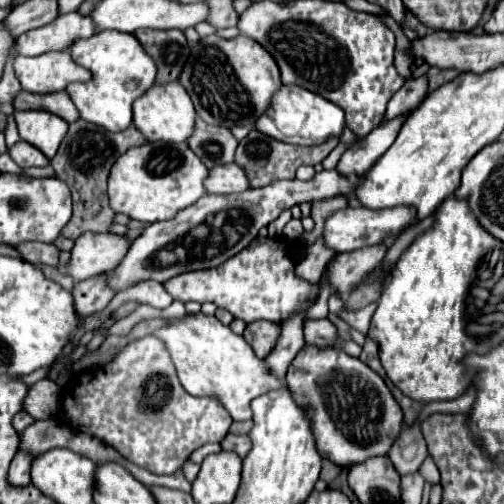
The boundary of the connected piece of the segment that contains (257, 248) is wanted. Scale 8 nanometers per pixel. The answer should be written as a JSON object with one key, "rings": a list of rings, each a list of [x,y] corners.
{"rings":[[[255,239],[247,245],[241,253],[219,265],[217,269],[203,269],[193,273],[183,273],[173,277],[171,281],[163,283],[165,289],[171,293],[173,299],[183,303],[197,301],[197,303],[215,303],[217,307],[227,309],[233,317],[243,319],[245,323],[267,319],[281,323],[289,317],[301,301],[313,297],[317,293],[317,285],[301,281],[295,277],[295,263],[287,255],[287,241],[285,239]]]}

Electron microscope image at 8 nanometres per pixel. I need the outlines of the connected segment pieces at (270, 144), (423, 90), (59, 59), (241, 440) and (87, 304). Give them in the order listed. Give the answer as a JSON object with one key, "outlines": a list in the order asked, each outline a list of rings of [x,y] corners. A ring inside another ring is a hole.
{"outlines":[[[[257,129],[249,131],[249,135],[239,141],[239,147],[237,147],[237,153],[235,153],[235,163],[249,175],[249,181],[251,181],[251,187],[265,187],[273,181],[279,181],[279,179],[295,179],[295,169],[299,165],[317,165],[321,163],[329,151],[335,149],[335,145],[339,143],[339,139],[329,139],[317,147],[299,147],[299,145],[287,145],[287,143],[281,143]]],[[[417,77],[405,81],[405,85],[397,91],[397,95],[389,101],[385,111],[385,121],[403,117],[409,111],[415,111],[427,95],[427,77]]],[[[49,51],[37,57],[17,57],[15,75],[29,93],[57,93],[65,91],[69,83],[91,81],[91,73],[71,59],[71,53]]],[[[227,435],[223,441],[221,441],[221,449],[223,451],[233,451],[237,453],[239,457],[245,457],[247,451],[251,449],[251,441],[247,435]]],[[[107,275],[101,277],[91,277],[87,281],[81,281],[73,289],[73,299],[75,299],[75,311],[79,317],[87,317],[91,313],[103,311],[115,291],[111,291],[105,283]]]]}

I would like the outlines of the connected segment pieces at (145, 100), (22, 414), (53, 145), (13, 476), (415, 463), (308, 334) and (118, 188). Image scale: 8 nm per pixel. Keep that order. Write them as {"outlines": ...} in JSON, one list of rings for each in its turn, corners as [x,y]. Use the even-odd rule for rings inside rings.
{"outlines":[[[[179,81],[169,85],[153,85],[149,93],[133,103],[133,123],[147,141],[187,141],[193,135],[195,121],[197,113]]],[[[19,411],[19,413],[13,417],[13,427],[15,427],[19,433],[23,433],[31,423],[33,423],[33,417],[31,417],[27,411]]],[[[17,111],[17,129],[23,141],[37,145],[49,159],[57,155],[57,149],[69,129],[69,123],[61,117],[45,111]]],[[[19,449],[17,455],[13,457],[13,463],[9,467],[9,483],[23,487],[31,481],[31,463],[33,463],[35,455],[33,453],[25,453],[25,449]]],[[[417,425],[405,427],[389,451],[389,459],[393,461],[399,475],[415,473],[425,461],[425,457],[427,457],[427,445]]],[[[309,319],[305,323],[305,343],[315,347],[331,347],[337,339],[337,327],[329,319]]],[[[145,143],[115,161],[109,175],[109,203],[115,213],[125,213],[137,221],[173,219],[181,209],[207,195],[205,177],[209,177],[209,169],[187,143]]]]}

